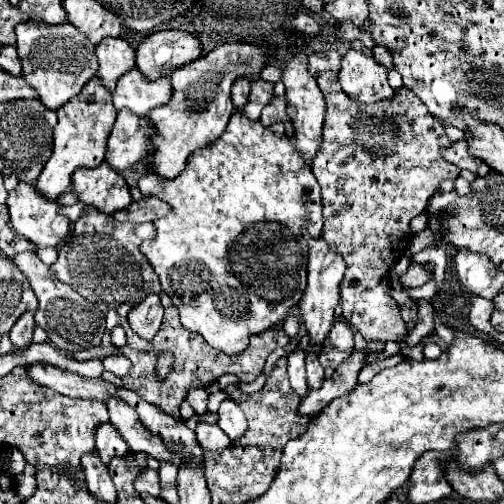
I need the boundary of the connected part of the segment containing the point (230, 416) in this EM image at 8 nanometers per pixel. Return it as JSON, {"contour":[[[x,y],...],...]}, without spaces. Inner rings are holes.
{"contour":[[[224,399],[220,403],[216,425],[230,437],[230,441],[236,441],[236,437],[240,437],[244,433],[244,429],[246,429],[244,413],[240,413],[240,407],[236,407],[236,403],[232,399]]]}

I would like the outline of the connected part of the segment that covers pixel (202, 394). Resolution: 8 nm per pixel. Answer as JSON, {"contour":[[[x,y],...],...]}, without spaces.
{"contour":[[[190,389],[186,395],[186,401],[192,405],[192,409],[202,415],[206,413],[206,401],[208,401],[208,393],[204,389]]]}

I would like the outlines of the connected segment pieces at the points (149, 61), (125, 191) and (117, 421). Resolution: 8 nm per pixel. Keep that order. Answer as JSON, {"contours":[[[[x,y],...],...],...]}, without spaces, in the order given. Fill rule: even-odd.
{"contours":[[[[158,31],[148,35],[136,51],[136,67],[148,77],[158,79],[170,75],[174,69],[196,61],[202,55],[198,37],[186,31]]],[[[106,161],[94,169],[76,169],[72,175],[72,189],[78,193],[80,201],[108,215],[132,203],[126,179]]],[[[108,397],[106,405],[110,411],[110,423],[120,431],[120,435],[130,445],[130,449],[134,449],[134,453],[144,451],[158,461],[172,461],[174,465],[182,463],[182,455],[178,451],[168,449],[160,437],[154,437],[138,421],[136,411],[126,401],[122,401],[118,397]]]]}

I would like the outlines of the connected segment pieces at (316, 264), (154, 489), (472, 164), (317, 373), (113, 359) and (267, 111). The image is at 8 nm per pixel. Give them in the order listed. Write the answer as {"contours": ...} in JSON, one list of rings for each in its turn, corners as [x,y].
{"contours":[[[[308,237],[308,245],[310,245],[310,253],[308,253],[308,287],[300,299],[300,315],[302,315],[302,321],[306,325],[306,331],[308,335],[312,337],[312,343],[314,345],[320,345],[326,335],[330,333],[330,327],[334,323],[334,309],[340,301],[340,281],[344,277],[344,271],[346,271],[346,265],[344,265],[344,259],[338,257],[338,253],[322,239],[312,239]]],[[[146,469],[138,481],[136,481],[136,491],[142,495],[142,493],[148,493],[152,497],[156,497],[160,493],[160,477],[158,477],[158,471],[154,469]]],[[[456,141],[450,147],[444,149],[444,159],[458,165],[460,169],[468,169],[472,173],[476,173],[478,177],[486,177],[490,173],[490,167],[484,165],[484,161],[480,161],[478,157],[472,157],[466,149],[466,141]]],[[[310,351],[306,355],[306,373],[308,373],[308,387],[310,389],[320,389],[322,381],[324,381],[324,369],[318,361],[318,353]]],[[[110,355],[110,357],[104,357],[102,363],[104,363],[106,371],[112,371],[112,373],[118,375],[118,377],[124,377],[124,375],[130,371],[130,367],[132,367],[130,361],[128,361],[126,357],[122,357],[122,355]]],[[[274,96],[274,99],[262,110],[259,121],[264,127],[274,125],[274,123],[286,123],[288,121],[286,97]]]]}

